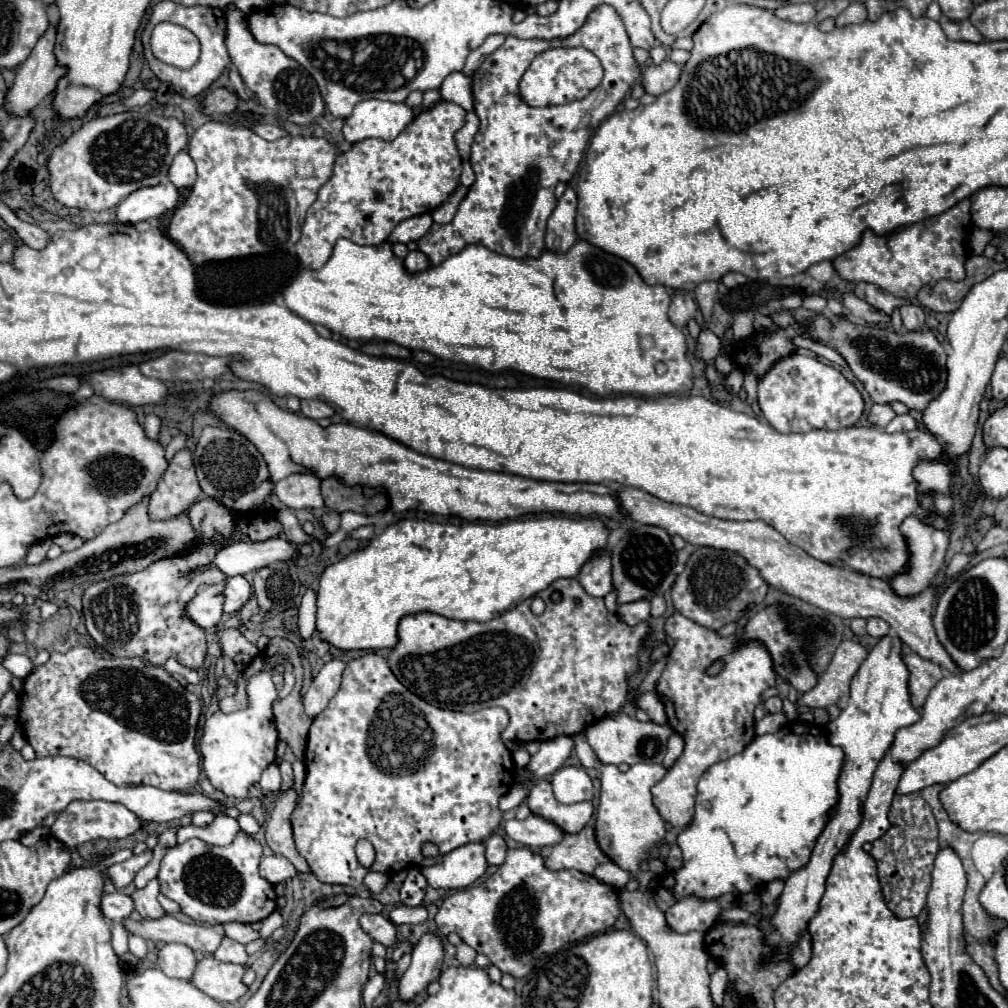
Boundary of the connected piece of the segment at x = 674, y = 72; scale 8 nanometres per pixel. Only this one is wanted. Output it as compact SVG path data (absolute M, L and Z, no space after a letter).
M670 59L662 61L660 65L650 65L650 67L642 73L644 91L650 93L650 95L654 95L654 97L670 91L670 89L678 83L680 71L682 71L682 67L676 65L676 63L672 63Z

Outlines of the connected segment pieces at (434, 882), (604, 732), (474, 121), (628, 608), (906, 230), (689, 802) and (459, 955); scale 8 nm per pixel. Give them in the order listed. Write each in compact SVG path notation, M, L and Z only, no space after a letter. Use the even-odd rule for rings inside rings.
M468 843L446 855L432 867L420 867L428 885L434 889L464 889L486 873L486 857L482 843Z
M616 713L616 715L606 715L604 719L596 721L592 727L588 727L586 741L590 743L598 761L604 765L662 763L662 757L666 753L666 741L668 741L670 733L672 733L672 729L668 725L642 723L638 719L628 717L626 713Z
M470 111L466 115L466 125L456 133L456 145L458 145L458 151L462 155L462 159L468 159L470 157L470 147L472 147L472 141L474 141L474 135L478 131L478 117L474 111Z
M642 599L642 601L618 605L616 615L620 615L620 619L628 625L638 625L638 623L650 619L650 603L646 599Z
M964 199L938 217L928 217L914 225L902 227L890 235L878 237L872 231L866 231L860 245L852 247L850 251L834 259L834 267L838 275L846 281L874 283L896 297L909 300L916 297L920 287L932 285L940 279L960 281L966 275L964 271L966 247L964 247L962 229L958 225L968 225L970 205L972 201Z
M678 611L666 619L664 631L674 639L674 647L656 683L656 693L664 703L668 725L684 739L684 751L664 779L652 787L652 795L662 819L672 827L684 829L694 815L696 783L700 775L722 757L728 759L740 753L756 737L754 709L760 705L760 695L768 687L774 687L776 671L764 643L740 643L736 635L720 637L716 631L686 619ZM716 661L724 663L722 671L708 675L706 667Z
M460 943L456 947L456 959L460 961L460 965L474 965L474 959L476 959L476 951L472 947L468 947L466 943Z

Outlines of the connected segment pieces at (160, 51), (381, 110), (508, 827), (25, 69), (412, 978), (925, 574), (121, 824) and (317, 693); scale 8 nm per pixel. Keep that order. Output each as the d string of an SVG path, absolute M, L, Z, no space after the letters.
M158 23L150 37L152 53L162 63L178 69L190 69L200 57L200 43L192 31L176 23Z
M368 99L360 101L352 115L344 121L342 135L348 143L378 137L392 141L412 121L414 111L404 103Z
M530 815L524 821L510 819L504 823L504 833L512 841L526 845L526 847L544 847L544 845L556 845L564 839L564 833L550 821Z
M52 23L48 27L48 31L38 39L36 47L32 49L30 57L20 65L18 73L16 73L16 79L14 79L14 85L10 87L8 95L6 95L6 111L12 113L12 115L28 115L48 93L52 93L58 85L58 81L66 75L66 67L58 65L56 61L56 55L54 55L54 43L56 43L56 25Z
M426 933L416 943L412 951L412 963L398 981L400 1001L412 1001L420 991L424 991L432 981L438 979L442 969L442 943L438 933Z
M908 517L902 523L902 533L908 541L908 549L910 549L910 563L908 563L908 571L902 575L896 575L890 579L890 585L896 593L900 595L912 595L912 593L920 593L930 579L940 571L942 563L944 563L944 555L948 549L948 537L950 537L950 527L948 529L934 529L930 525L924 525L922 521L918 521L916 517Z
M74 801L70 803L60 817L56 819L56 823L50 827L50 833L62 841L66 847L76 849L78 845L86 843L86 841L94 841L94 839L122 839L132 835L134 831L138 831L142 827L144 821L140 821L132 811L128 811L124 805L120 803L108 803L108 801Z
M332 659L314 677L312 685L308 687L308 691L304 695L304 709L310 717L316 717L328 705L328 701L336 695L336 691L340 689L340 679L342 679L344 667L346 667L344 661Z

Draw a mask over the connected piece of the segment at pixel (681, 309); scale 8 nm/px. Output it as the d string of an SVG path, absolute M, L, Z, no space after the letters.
M676 293L676 295L672 297L670 309L668 309L668 317L670 317L670 321L672 321L676 327L682 329L682 327L686 327L688 319L694 317L696 309L698 309L698 305L696 305L696 301L694 301L690 295L680 295L680 293Z

